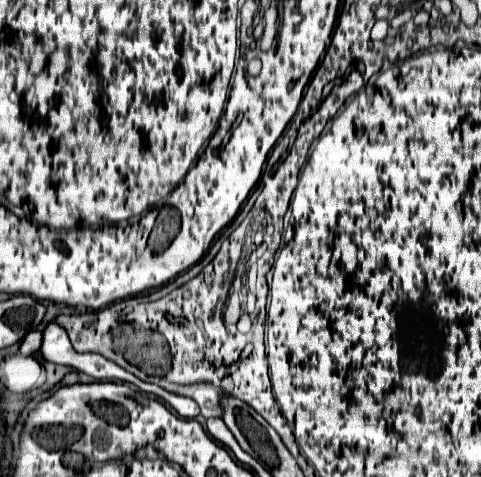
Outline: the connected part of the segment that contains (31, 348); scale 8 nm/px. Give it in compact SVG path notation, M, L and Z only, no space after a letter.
M30 332L20 344L20 352L22 354L34 354L40 350L40 344L42 344L42 332Z

